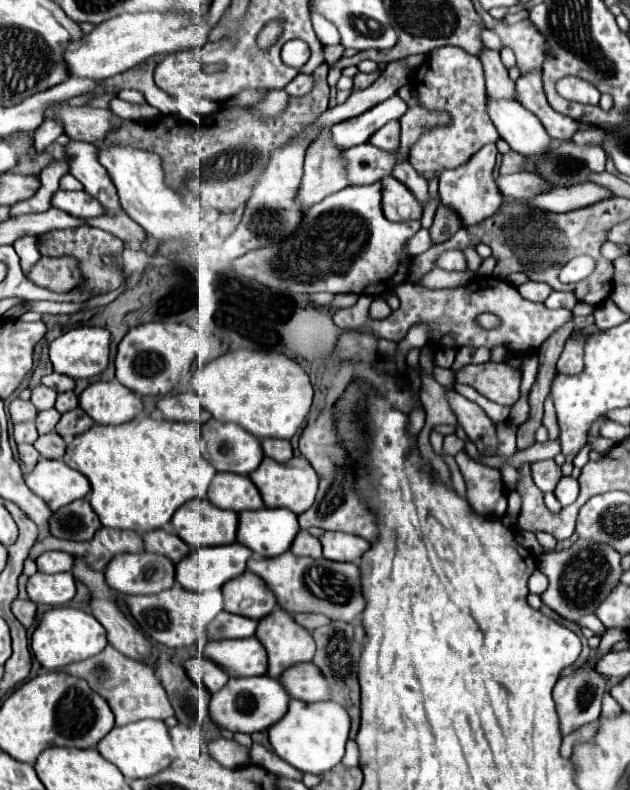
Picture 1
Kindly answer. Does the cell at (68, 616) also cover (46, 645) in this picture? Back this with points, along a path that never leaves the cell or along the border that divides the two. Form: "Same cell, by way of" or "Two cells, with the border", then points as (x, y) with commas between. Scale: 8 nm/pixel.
Same cell, by way of (78, 637), (72, 645)

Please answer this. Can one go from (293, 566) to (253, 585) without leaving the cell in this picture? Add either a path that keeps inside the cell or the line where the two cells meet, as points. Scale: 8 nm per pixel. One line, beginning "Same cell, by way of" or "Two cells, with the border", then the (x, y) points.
Two cells, with the border (247, 570), (252, 570), (252, 573), (255, 573), (260, 579), (264, 580), (270, 591), (273, 591), (278, 607)

